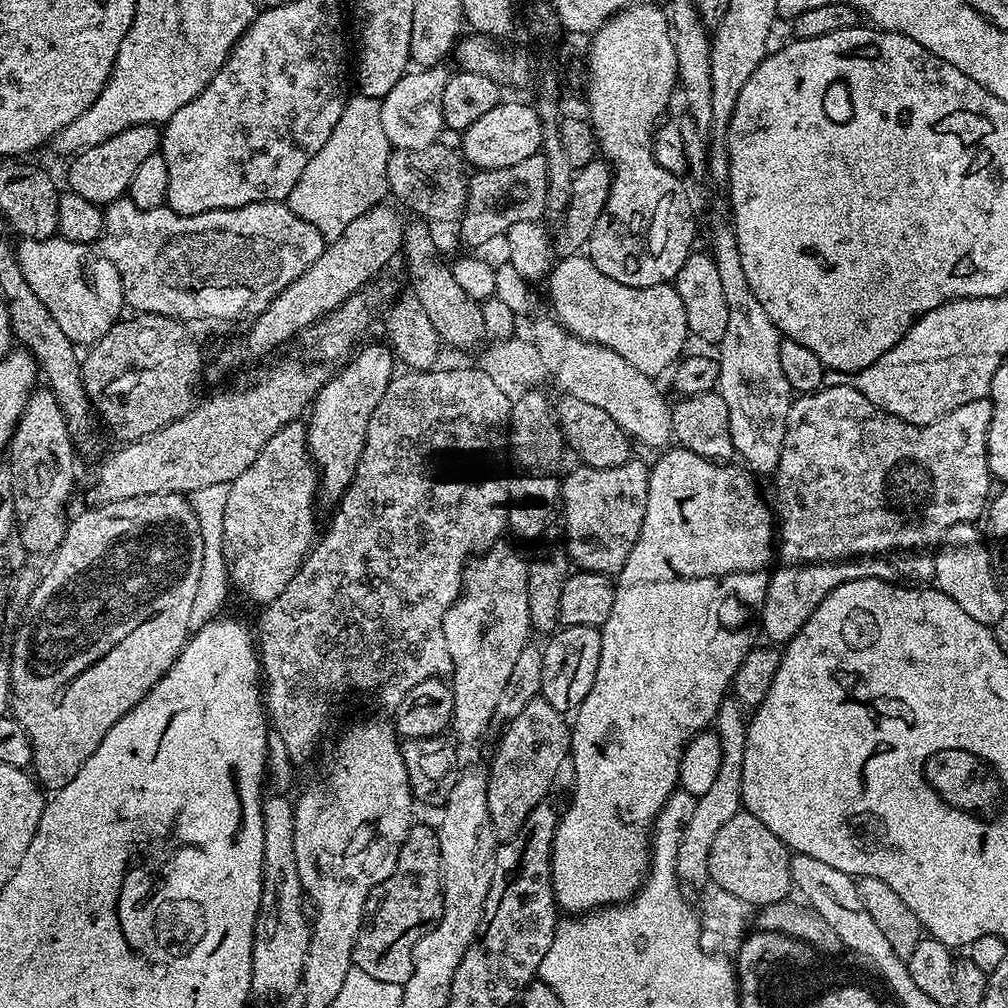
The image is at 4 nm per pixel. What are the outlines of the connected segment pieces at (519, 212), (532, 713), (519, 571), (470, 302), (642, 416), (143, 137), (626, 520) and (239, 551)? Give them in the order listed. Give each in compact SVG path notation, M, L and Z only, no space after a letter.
M542 154L525 158L523 162L509 168L485 168L471 173L467 181L468 200L465 202L464 210L458 219L460 236L468 244L484 244L495 236L503 237L508 228L516 222L539 221L544 207L544 195L548 189L548 167L546 158Z
M537 698L526 702L526 710L509 720L488 773L488 805L497 837L513 836L526 822L526 814L543 800L549 799L552 779L560 772L560 763L567 761L572 747L572 730L565 713L554 710L550 702Z
M498 542L465 564L463 583L459 585L457 598L450 610L446 610L444 633L446 650L450 650L452 659L450 683L454 694L454 714L450 728L456 731L457 741L476 740L488 727L493 727L498 698L502 690L506 690L506 681L514 670L514 662L518 662L518 654L522 654L533 635L530 602L526 594L528 560L504 543Z
M416 218L411 222L405 223L404 226L404 247L402 249L403 259L408 259L408 276L412 279L410 290L418 298L418 302L422 302L426 314L430 318L430 323L434 326L434 330L438 330L441 341L445 345L448 344L452 348L472 348L480 339L485 339L482 310L480 309L481 301L470 298L470 294L466 294L466 290L462 290L462 286L458 286L458 282L454 282L454 274L451 267L447 263L436 257L436 240L432 237L432 232L427 223L423 219Z
M554 320L544 323L532 333L532 339L549 377L564 388L567 395L593 403L614 418L625 435L655 450L665 447L672 435L672 409L653 377L642 374L608 347L580 339Z
M139 124L122 130L122 134L114 134L114 138L106 138L106 142L98 142L98 146L90 146L84 152L75 153L71 157L72 165L68 168L67 187L74 194L82 194L86 202L101 206L114 203L127 193L138 165L159 149L161 139L162 132L157 125Z
M635 458L612 468L589 468L579 466L567 477L563 477L560 485L559 503L564 504L564 540L569 561L577 569L586 572L597 572L603 576L615 577L626 566L626 558L630 558L630 550L634 550L634 542L638 542L638 534L642 530L642 522L646 518L646 502L650 494L648 474L649 465Z
M300 422L282 426L280 430L262 446L258 458L238 474L228 485L226 494L226 519L222 525L224 539L224 558L228 563L228 578L233 589L236 588L257 606L274 602L290 578L299 570L314 544L316 512L312 507L318 504L318 473L308 452L308 433Z

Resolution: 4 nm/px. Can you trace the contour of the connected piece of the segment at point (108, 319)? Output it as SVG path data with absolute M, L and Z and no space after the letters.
M57 234L49 240L21 239L15 245L15 254L22 275L26 278L27 285L34 290L39 301L50 310L54 320L62 328L67 338L76 346L91 346L102 338L110 330L110 326L116 324L124 310L124 284L117 274L117 268L106 259L93 245L70 242Z

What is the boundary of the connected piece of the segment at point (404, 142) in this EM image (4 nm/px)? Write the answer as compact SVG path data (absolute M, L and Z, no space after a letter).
M444 66L409 70L398 82L394 90L380 100L382 110L382 130L393 149L422 150L440 139L440 131L445 128L442 118L442 90L450 75Z

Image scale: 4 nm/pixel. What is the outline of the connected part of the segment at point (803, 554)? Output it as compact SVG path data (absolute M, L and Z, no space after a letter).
M851 383L830 384L821 386L817 392L797 395L793 399L790 414L786 418L786 434L782 442L782 454L774 473L774 479L776 479L774 512L778 517L778 551L774 556L774 567L768 577L766 598L758 617L762 628L764 624L765 634L772 639L769 640L772 642L787 642L804 625L806 618L810 618L810 614L814 614L818 602L822 602L822 598L826 598L826 594L830 594L830 590L834 590L842 582L850 582L867 576L893 582L931 581L936 574L936 561L932 551L943 540L946 529L955 524L979 521L979 516L981 519L985 515L986 505L989 503L990 493L993 491L994 477L988 471L991 399L966 402L962 406L944 413L942 418L929 424L911 424L876 408L874 402L870 402L870 398L866 398L857 388L852 387Z

